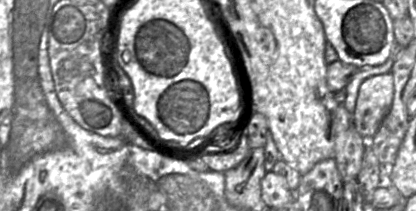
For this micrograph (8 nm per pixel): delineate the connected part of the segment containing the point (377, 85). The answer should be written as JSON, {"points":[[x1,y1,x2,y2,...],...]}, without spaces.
{"points":[[389,72,366,79,360,89,353,113,353,126,369,141,378,131,394,97,394,79]]}

